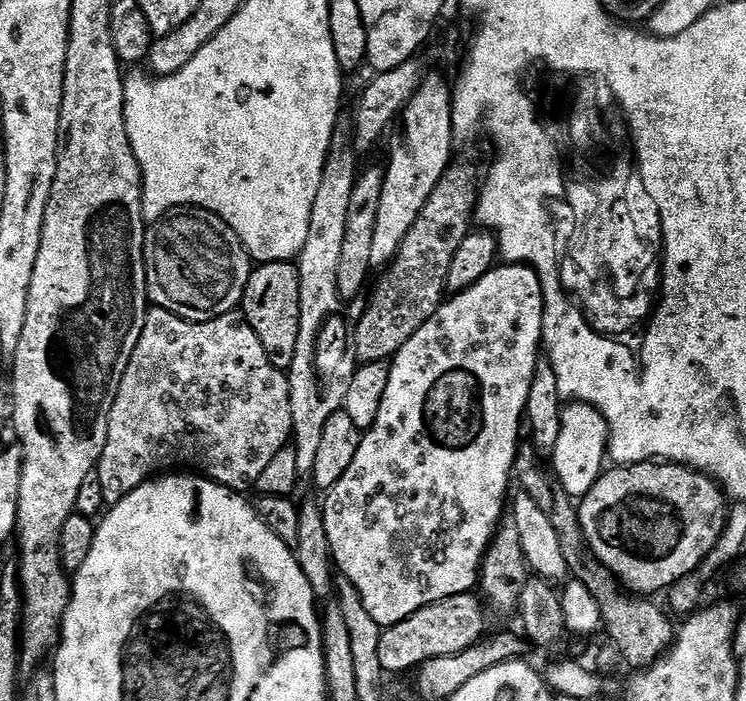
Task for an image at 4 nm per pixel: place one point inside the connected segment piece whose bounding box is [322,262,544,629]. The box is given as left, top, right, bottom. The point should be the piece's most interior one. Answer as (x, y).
(410, 523)

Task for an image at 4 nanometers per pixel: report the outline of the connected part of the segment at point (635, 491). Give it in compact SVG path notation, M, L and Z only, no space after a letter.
M645 462L612 467L579 501L580 530L596 559L619 578L625 589L648 598L656 594L652 592L671 589L672 585L699 569L704 557L714 550L724 535L730 515L730 500L712 477L682 464Z

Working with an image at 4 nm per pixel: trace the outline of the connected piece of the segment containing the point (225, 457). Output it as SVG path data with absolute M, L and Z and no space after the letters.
M149 307L146 326L142 330L142 338L130 358L130 366L126 366L126 374L118 386L118 398L110 410L108 419L108 433L106 434L106 446L98 465L98 477L100 476L100 492L104 495L105 505L111 506L122 502L135 488L142 486L147 480L159 477L161 474L171 473L173 470L191 470L207 479L214 480L218 484L224 484L234 492L241 494L255 489L258 478L270 466L274 454L278 450L289 447L292 440L292 411L290 410L290 390L288 389L287 375L281 369L275 368L254 330L248 325L239 311L227 312L213 320L207 320L205 324L191 324L189 320L183 320L173 312L167 312L164 308Z

